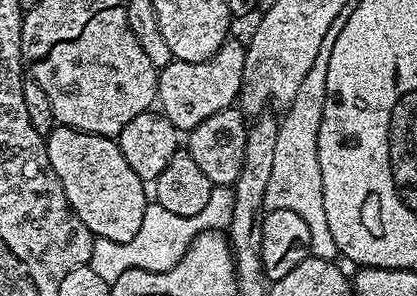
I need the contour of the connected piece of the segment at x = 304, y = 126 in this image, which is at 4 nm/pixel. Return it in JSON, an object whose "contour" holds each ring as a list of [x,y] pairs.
{"contour":[[[333,25],[321,40],[321,48],[317,52],[317,60],[313,60],[313,68],[301,80],[301,88],[297,88],[297,96],[293,96],[290,105],[285,108],[287,115],[282,115],[277,132],[277,148],[273,155],[273,176],[269,176],[269,188],[266,201],[278,204],[289,212],[297,212],[305,224],[309,224],[309,232],[313,239],[313,250],[326,262],[335,262],[340,257],[337,240],[333,240],[333,232],[329,232],[329,219],[325,216],[325,196],[321,184],[321,164],[317,156],[317,136],[321,132],[321,116],[325,112],[325,76],[329,76],[329,56],[333,52],[335,37],[339,35],[339,26]]]}

